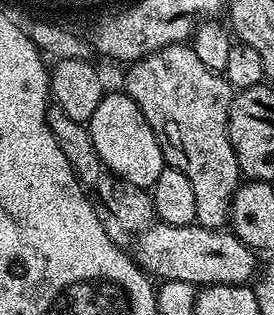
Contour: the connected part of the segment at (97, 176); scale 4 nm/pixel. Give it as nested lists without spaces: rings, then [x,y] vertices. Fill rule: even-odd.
[[[55,105],[49,106],[48,124],[54,137],[58,137],[58,145],[62,145],[62,153],[66,153],[66,161],[70,161],[70,165],[76,170],[76,178],[97,200],[100,198],[104,202],[105,212],[108,210],[131,233],[139,233],[152,226],[156,219],[156,210],[151,194],[143,187],[123,183],[105,167],[94,149],[94,141],[85,124],[74,121],[74,117],[66,117],[66,113],[62,113],[62,109]]]

